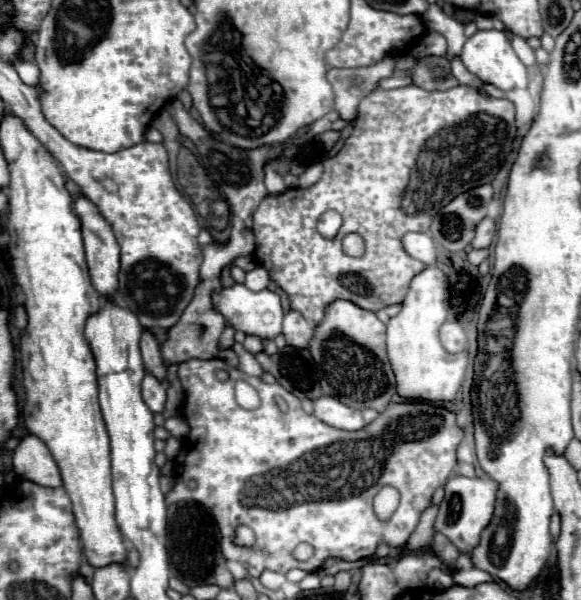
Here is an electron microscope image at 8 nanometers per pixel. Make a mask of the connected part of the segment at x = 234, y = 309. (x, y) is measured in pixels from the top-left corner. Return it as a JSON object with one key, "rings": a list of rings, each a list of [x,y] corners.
{"rings":[[[233,283],[231,287],[221,289],[213,295],[215,307],[231,321],[231,325],[237,331],[243,331],[245,335],[257,335],[263,339],[273,339],[281,333],[281,321],[283,321],[283,307],[281,297],[275,291],[263,289],[263,291],[251,291],[243,283]]]}

